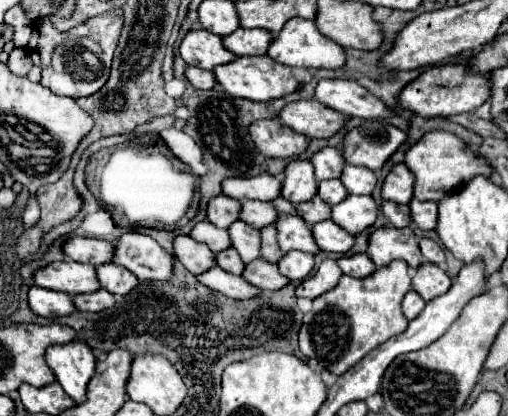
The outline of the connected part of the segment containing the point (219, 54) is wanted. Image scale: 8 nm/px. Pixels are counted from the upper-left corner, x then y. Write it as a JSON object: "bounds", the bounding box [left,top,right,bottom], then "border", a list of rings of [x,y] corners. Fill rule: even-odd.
{"bounds":[179,28,237,70],"border":[[[203,28],[189,30],[185,34],[185,38],[179,46],[179,54],[189,66],[199,66],[205,70],[211,70],[217,64],[227,64],[233,58],[237,58],[223,46],[221,36],[217,36],[209,30],[203,30]]]}

